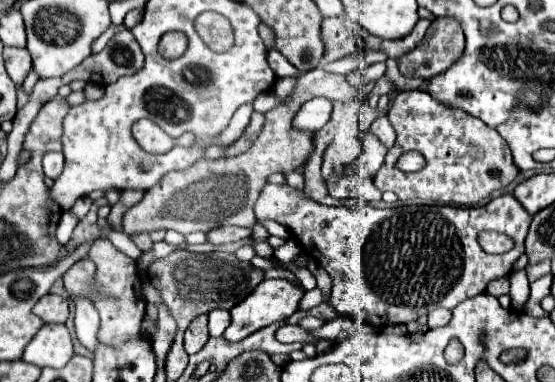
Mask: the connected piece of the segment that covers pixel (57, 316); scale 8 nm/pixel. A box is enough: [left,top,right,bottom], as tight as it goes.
[32,295,68,323]

